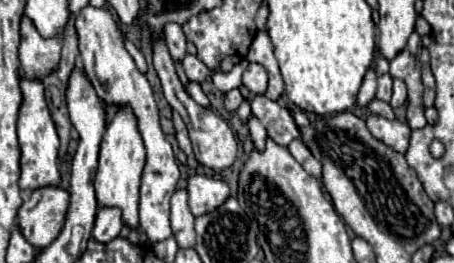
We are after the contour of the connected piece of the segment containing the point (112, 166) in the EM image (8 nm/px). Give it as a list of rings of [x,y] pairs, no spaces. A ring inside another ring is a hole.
[[[128,105],[118,107],[114,119],[110,121],[102,145],[100,145],[100,163],[96,171],[96,199],[104,207],[120,207],[124,211],[124,223],[132,229],[138,229],[138,189],[140,175],[146,163],[146,149],[142,135],[138,131],[136,115]]]

